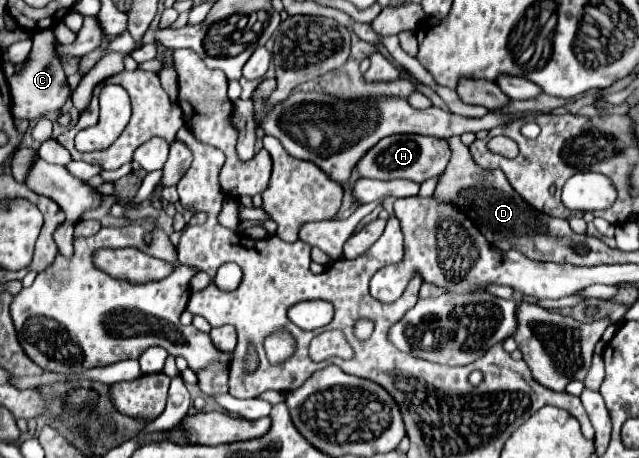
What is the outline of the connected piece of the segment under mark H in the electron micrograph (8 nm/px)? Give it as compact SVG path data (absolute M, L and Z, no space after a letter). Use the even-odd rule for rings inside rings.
M391 135L387 139L381 139L373 149L369 149L365 157L357 163L357 169L361 177L383 179L383 181L403 177L415 183L423 183L445 171L447 157L451 157L451 151L445 139L425 135Z

